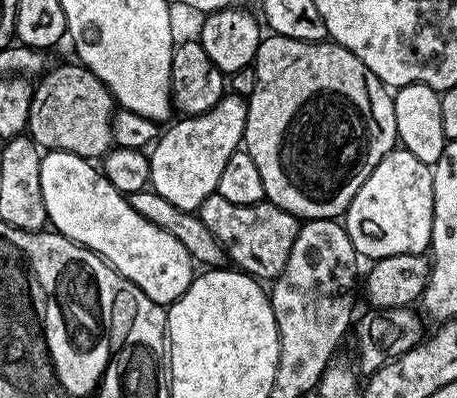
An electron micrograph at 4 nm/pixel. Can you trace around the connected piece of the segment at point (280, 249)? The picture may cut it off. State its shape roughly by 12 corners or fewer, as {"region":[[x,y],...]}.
{"region":[[207,197],[199,214],[234,268],[283,273],[297,216],[268,201]]}

